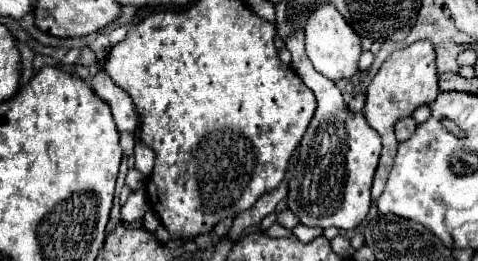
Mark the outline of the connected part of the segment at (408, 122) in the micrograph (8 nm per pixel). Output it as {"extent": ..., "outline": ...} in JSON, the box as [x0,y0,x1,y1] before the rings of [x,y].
{"extent":[394,116,416,142],"outline":[[[408,116],[408,118],[398,120],[398,122],[396,122],[396,126],[394,126],[394,132],[396,132],[398,142],[404,142],[406,138],[410,138],[410,136],[412,136],[412,132],[414,132],[414,128],[416,128],[416,122],[414,122],[410,116]]]}

